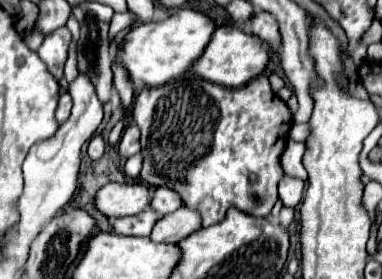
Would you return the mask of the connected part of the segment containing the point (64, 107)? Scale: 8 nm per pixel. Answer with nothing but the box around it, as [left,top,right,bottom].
[57,92,71,124]

